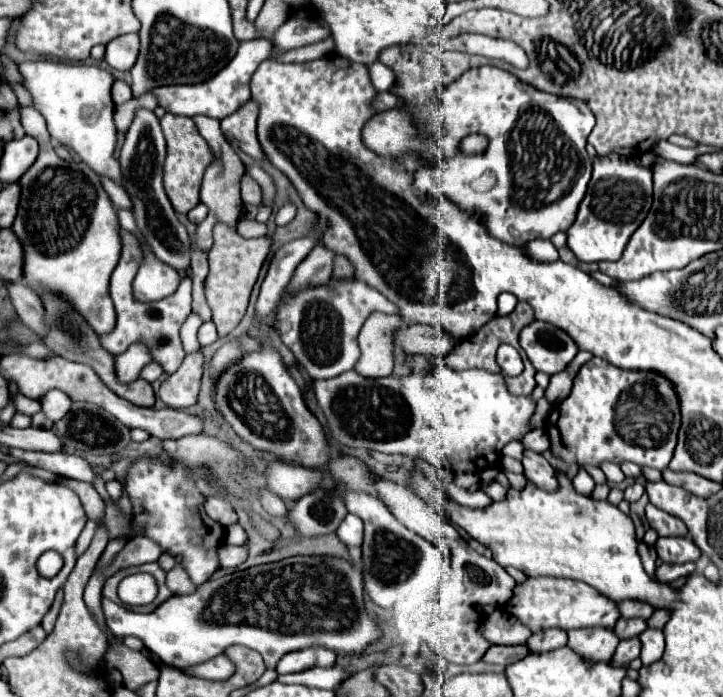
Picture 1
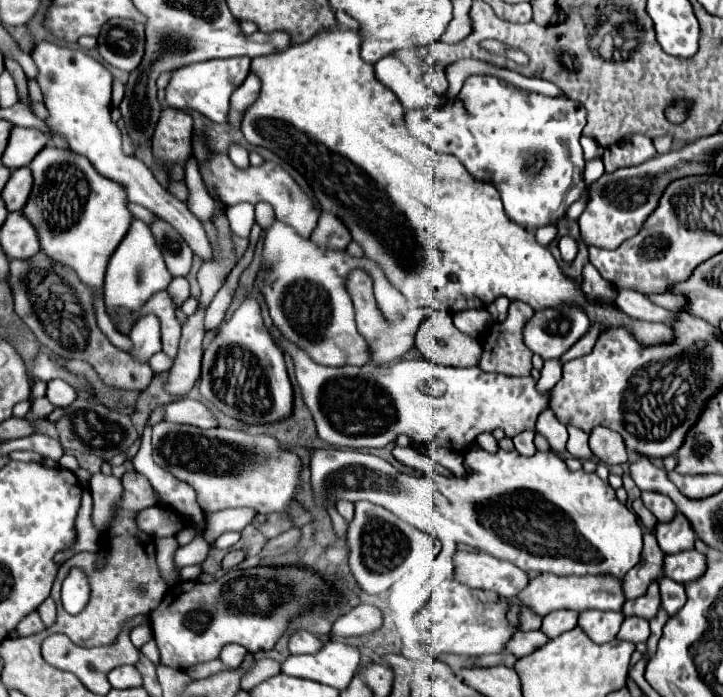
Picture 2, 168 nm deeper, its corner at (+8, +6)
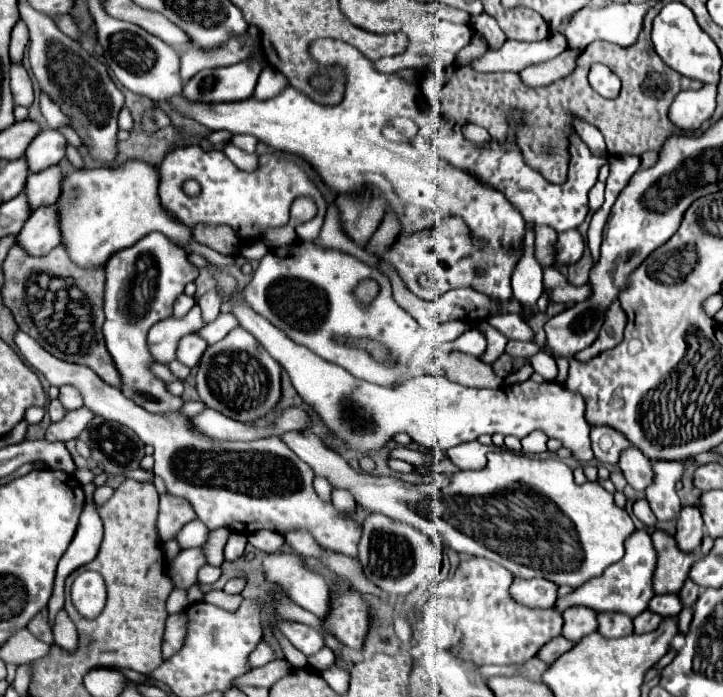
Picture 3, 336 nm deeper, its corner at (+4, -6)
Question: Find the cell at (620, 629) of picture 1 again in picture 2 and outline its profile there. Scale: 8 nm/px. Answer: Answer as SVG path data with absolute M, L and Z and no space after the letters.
M652 584L648 592L640 598L626 600L624 604L624 616L642 616L642 618L654 618L660 610L660 596L658 596L658 584Z

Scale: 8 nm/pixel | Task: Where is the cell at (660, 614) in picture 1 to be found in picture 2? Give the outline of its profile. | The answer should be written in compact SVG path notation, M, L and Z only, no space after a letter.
M670 578L660 580L660 596L662 596L662 608L674 616L684 604L686 604L686 592L684 584L678 584Z

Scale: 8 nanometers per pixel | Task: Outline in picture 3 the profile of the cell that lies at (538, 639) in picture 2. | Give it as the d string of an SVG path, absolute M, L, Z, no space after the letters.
M558 636L558 638L554 638L554 640L550 640L550 642L546 642L540 650L538 650L538 658L542 660L542 662L546 662L546 664L552 664L558 656L562 656L566 650L570 650L572 648L572 642L568 642L566 638L562 638L562 636Z

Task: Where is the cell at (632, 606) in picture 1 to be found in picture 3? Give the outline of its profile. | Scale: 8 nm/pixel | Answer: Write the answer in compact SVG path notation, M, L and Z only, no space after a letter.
M662 530L652 532L652 544L656 550L656 570L652 576L654 594L678 594L686 582L690 564L698 560L698 554L678 552L674 538Z

